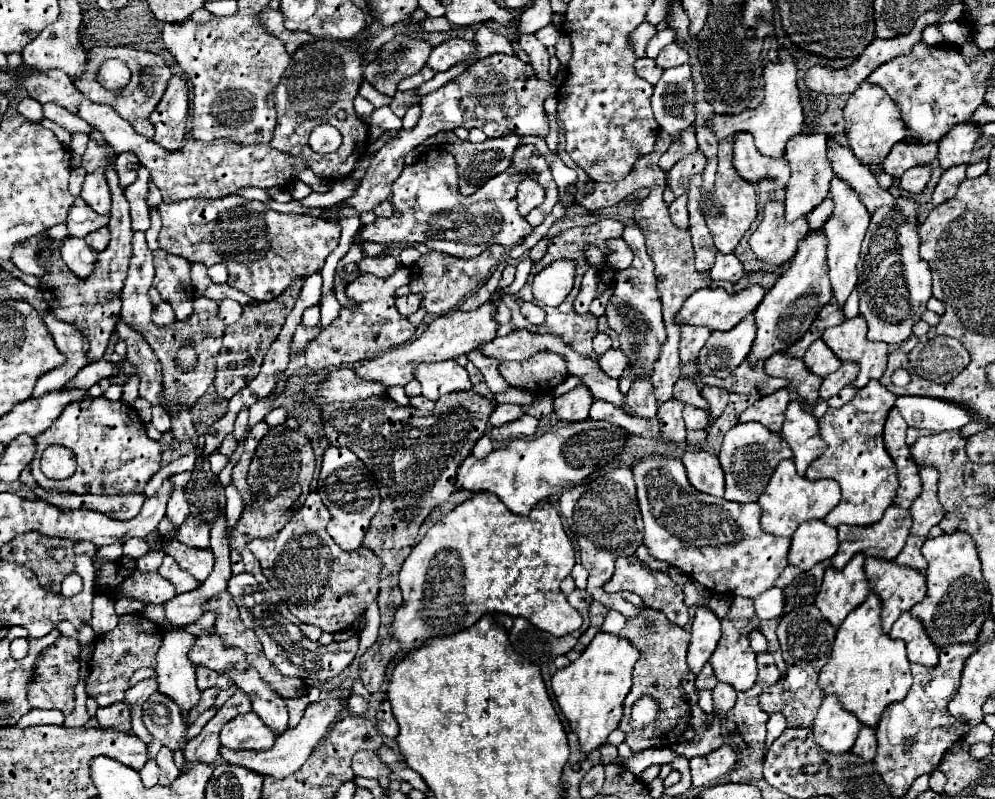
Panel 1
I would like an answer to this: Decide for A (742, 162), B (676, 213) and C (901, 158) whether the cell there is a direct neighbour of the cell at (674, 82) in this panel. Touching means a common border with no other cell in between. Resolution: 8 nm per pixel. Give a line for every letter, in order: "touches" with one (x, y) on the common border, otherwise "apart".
A: apart
B: apart
C: apart

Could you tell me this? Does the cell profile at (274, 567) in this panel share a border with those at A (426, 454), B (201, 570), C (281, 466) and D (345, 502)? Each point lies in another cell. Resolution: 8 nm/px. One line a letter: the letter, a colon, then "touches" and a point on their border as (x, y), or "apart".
A: touches (380, 566)
B: apart
C: touches (257, 559)
D: touches (328, 523)

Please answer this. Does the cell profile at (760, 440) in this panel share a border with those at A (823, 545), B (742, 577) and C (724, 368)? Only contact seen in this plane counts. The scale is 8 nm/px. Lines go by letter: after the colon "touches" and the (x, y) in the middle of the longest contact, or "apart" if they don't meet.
A: apart
B: touches (738, 501)
C: apart

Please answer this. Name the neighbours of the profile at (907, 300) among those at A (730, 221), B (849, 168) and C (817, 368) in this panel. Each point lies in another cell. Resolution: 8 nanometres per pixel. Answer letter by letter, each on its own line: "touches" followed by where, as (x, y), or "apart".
A: apart
B: touches (886, 206)
C: apart

